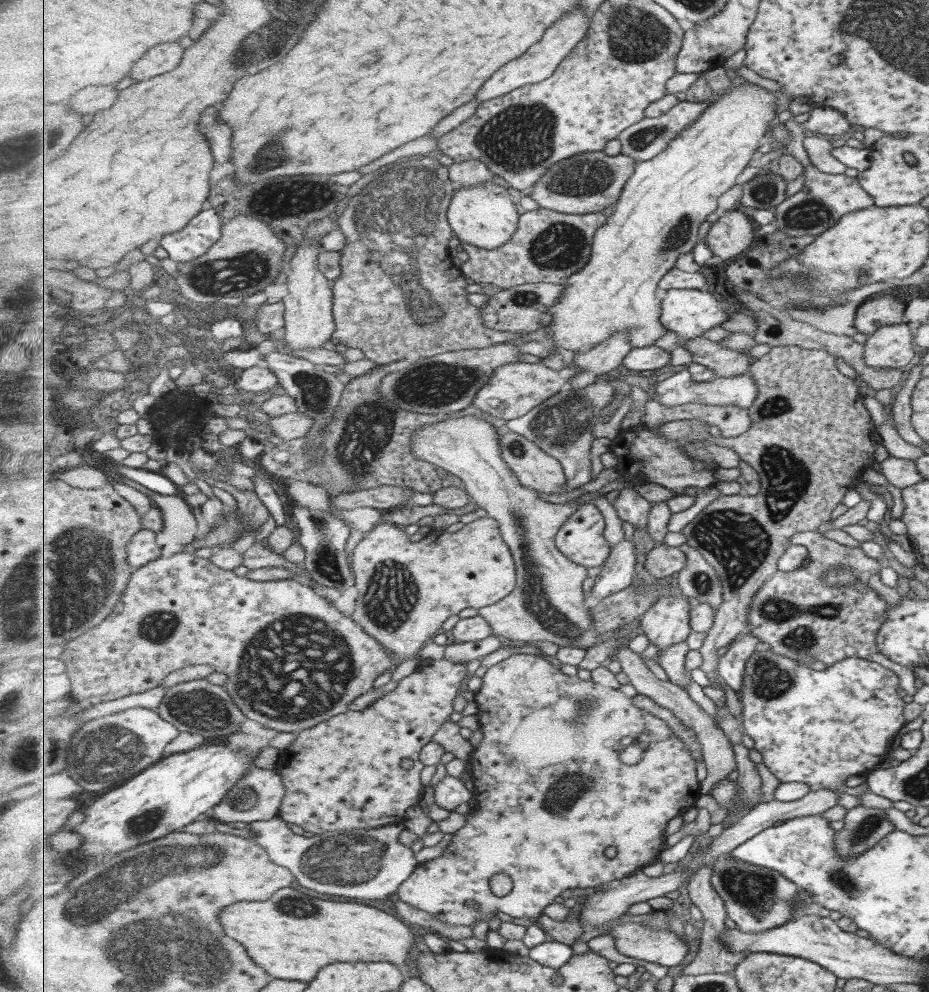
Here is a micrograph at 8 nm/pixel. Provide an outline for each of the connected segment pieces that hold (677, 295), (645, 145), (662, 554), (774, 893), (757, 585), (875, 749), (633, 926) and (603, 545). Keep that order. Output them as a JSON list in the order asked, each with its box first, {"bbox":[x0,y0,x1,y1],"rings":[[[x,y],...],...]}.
[{"bbox":[663,290,730,339],"rings":[[[669,290],[663,300],[663,325],[678,339],[702,337],[730,318],[730,311],[720,307],[720,301],[708,290]]]},{"bbox":[620,99,712,162],"rings":[[[712,99],[705,102],[681,102],[668,114],[660,118],[646,118],[645,121],[638,125],[630,127],[621,135],[620,140],[623,144],[623,154],[638,160],[646,162],[657,158],[664,153],[674,143],[685,130],[688,130],[702,115],[712,107]]]},{"bbox":[647,544,688,580],"rings":[[[661,544],[647,556],[647,570],[658,580],[667,580],[674,574],[682,574],[688,564],[688,555],[680,547]]]},{"bbox":[713,855,801,932],"rings":[[[727,855],[721,858],[715,870],[713,883],[725,898],[729,916],[739,930],[764,932],[799,918],[797,910],[797,906],[801,903],[799,884],[777,870],[756,866]]]},{"bbox":[682,345,882,687],"rings":[[[801,345],[773,347],[769,353],[754,362],[750,371],[760,387],[760,394],[756,402],[749,409],[751,419],[753,420],[752,428],[749,428],[749,431],[745,432],[743,435],[734,438],[719,439],[717,442],[722,446],[732,448],[738,452],[744,461],[755,468],[761,477],[762,489],[758,495],[748,495],[748,498],[740,498],[740,508],[742,508],[742,502],[744,502],[744,510],[734,510],[734,508],[736,508],[736,506],[734,506],[734,500],[736,500],[738,496],[726,496],[726,500],[724,500],[724,498],[720,500],[719,496],[718,500],[710,506],[710,510],[708,508],[703,510],[682,530],[688,537],[688,545],[697,548],[706,560],[716,567],[718,573],[720,573],[720,577],[722,577],[722,581],[724,581],[724,599],[726,602],[717,610],[717,620],[714,624],[714,628],[709,632],[705,644],[700,648],[705,656],[705,663],[704,666],[702,666],[702,670],[708,674],[712,685],[717,685],[719,687],[721,687],[722,684],[718,684],[718,678],[725,684],[726,681],[722,679],[721,673],[719,672],[722,656],[718,656],[718,650],[724,648],[724,646],[730,647],[734,644],[736,637],[742,634],[742,632],[750,632],[750,616],[754,597],[760,593],[760,590],[766,585],[766,582],[770,581],[770,578],[774,577],[779,572],[778,562],[780,562],[780,558],[784,556],[786,550],[792,546],[792,536],[798,534],[798,532],[810,532],[810,530],[818,531],[818,528],[830,522],[832,510],[842,502],[842,496],[845,496],[848,492],[848,488],[862,482],[860,474],[862,474],[862,470],[864,470],[864,464],[866,464],[866,462],[874,462],[874,454],[882,442],[878,431],[876,431],[876,425],[873,423],[872,417],[865,407],[865,396],[859,393],[858,386],[856,386],[854,380],[838,371],[835,357],[828,351],[818,348],[802,348]]]},{"bbox":[740,648,907,791],"rings":[[[773,648],[767,651],[760,651],[750,659],[747,671],[745,672],[743,689],[740,696],[744,706],[743,720],[745,721],[746,732],[755,741],[754,748],[764,755],[764,764],[770,768],[771,772],[782,783],[803,782],[810,787],[811,791],[822,790],[823,788],[838,790],[845,784],[849,776],[867,774],[878,768],[888,757],[888,752],[899,729],[907,723],[903,715],[906,704],[903,698],[898,696],[900,687],[899,678],[896,676],[896,673],[878,662],[864,660],[857,656],[851,656],[836,662],[836,664],[826,667],[826,670],[812,670],[812,668],[806,668],[806,666],[798,664],[797,660],[788,658],[785,654],[778,654]]]},{"bbox":[608,918,692,968],"rings":[[[620,918],[609,922],[615,927],[608,934],[613,934],[616,938],[616,947],[620,953],[635,960],[657,962],[672,968],[684,964],[686,956],[692,950],[686,939],[679,938],[670,928],[657,930],[644,922],[622,922],[622,925],[616,925],[618,922]]]},{"bbox":[557,500,612,568],"rings":[[[589,500],[568,520],[557,536],[563,554],[586,568],[603,568],[612,551],[606,538],[607,520],[596,501]]]}]

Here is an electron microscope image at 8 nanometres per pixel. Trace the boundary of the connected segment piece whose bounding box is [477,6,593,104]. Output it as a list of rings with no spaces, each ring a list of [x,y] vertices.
[[[579,6],[568,18],[562,18],[562,22],[558,26],[554,26],[554,30],[550,30],[550,34],[546,34],[546,38],[538,46],[529,50],[530,54],[524,54],[522,58],[510,62],[510,66],[506,66],[504,70],[498,70],[498,74],[494,74],[494,78],[490,78],[490,82],[486,82],[486,86],[478,92],[479,103],[492,101],[524,86],[538,84],[538,82],[552,78],[562,62],[586,38],[592,21],[593,16],[587,14],[583,6]]]

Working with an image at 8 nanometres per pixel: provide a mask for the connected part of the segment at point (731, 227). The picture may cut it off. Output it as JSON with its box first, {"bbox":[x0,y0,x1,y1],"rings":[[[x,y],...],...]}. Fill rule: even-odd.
{"bbox":[704,211,758,260],"rings":[[[735,211],[713,224],[704,242],[714,251],[715,256],[733,260],[756,244],[758,226],[748,214]]]}

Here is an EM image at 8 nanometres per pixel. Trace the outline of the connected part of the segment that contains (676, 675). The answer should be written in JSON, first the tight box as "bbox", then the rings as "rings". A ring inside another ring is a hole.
{"bbox":[656,642,692,688],"rings":[[[682,642],[682,644],[662,648],[656,656],[657,662],[667,671],[672,682],[682,684],[685,688],[688,682],[692,684],[691,677],[688,677],[692,670],[687,668],[687,656],[690,651],[690,644]]]}

